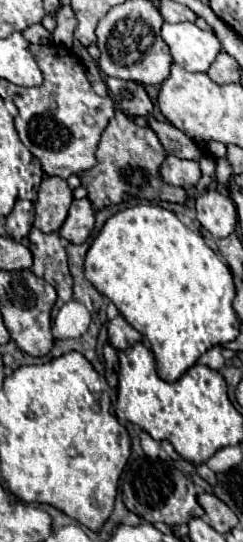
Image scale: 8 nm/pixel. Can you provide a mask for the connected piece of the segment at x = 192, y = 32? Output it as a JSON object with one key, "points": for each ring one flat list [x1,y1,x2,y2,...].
{"points":[[163,23,161,37,169,45,173,61,187,71,207,71,221,51,215,33,203,31,195,23]]}

